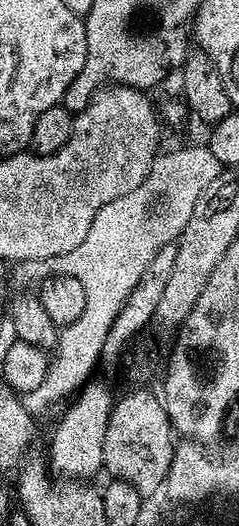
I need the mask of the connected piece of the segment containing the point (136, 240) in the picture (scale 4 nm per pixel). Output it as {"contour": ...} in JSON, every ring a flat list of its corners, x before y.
{"contour":[[208,146,182,148,179,152,168,153,167,156,166,153,159,155,153,168,150,169,150,177,139,188,132,190,132,194,124,194,124,198,116,198,116,202,104,206,104,210,96,214,96,222,92,222,92,230,88,230,88,238,84,238,84,246,60,258,17,265,16,271,22,280,41,282,47,280,49,276,67,276,77,278,84,285,84,290,88,290,88,310,84,310,80,322,72,322,72,326,61,329,58,346,54,352,54,363,48,372,48,378,39,389,23,397,25,408,30,413,39,415,66,396,73,397,79,387,78,380,87,379,86,368,90,372,99,371,104,354,104,342,108,340,108,330,112,330,116,318,120,316,120,310,124,310,124,302,128,302,132,290,136,290,136,285,140,282,140,278,144,278,148,266,152,266,156,254,160,254,164,246,182,239,184,230,193,212,196,211,196,202,200,202,200,194,204,194,204,190,208,190,208,186,212,186,212,182,216,182,216,178,220,178,223,171,222,164,216,162,216,154,212,154]]}

